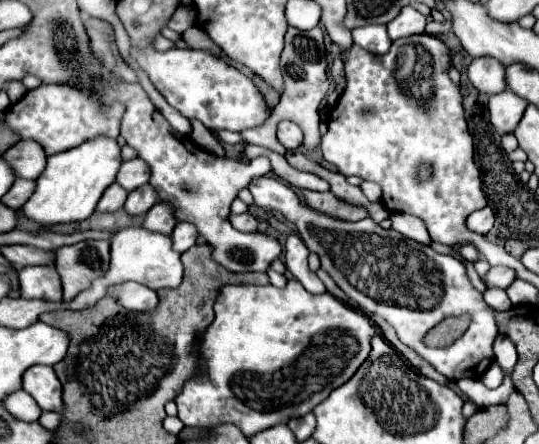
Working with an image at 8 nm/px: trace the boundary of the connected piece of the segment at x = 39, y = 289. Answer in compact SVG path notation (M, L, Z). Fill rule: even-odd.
M23 267L19 271L19 287L23 299L61 301L61 281L55 267Z

